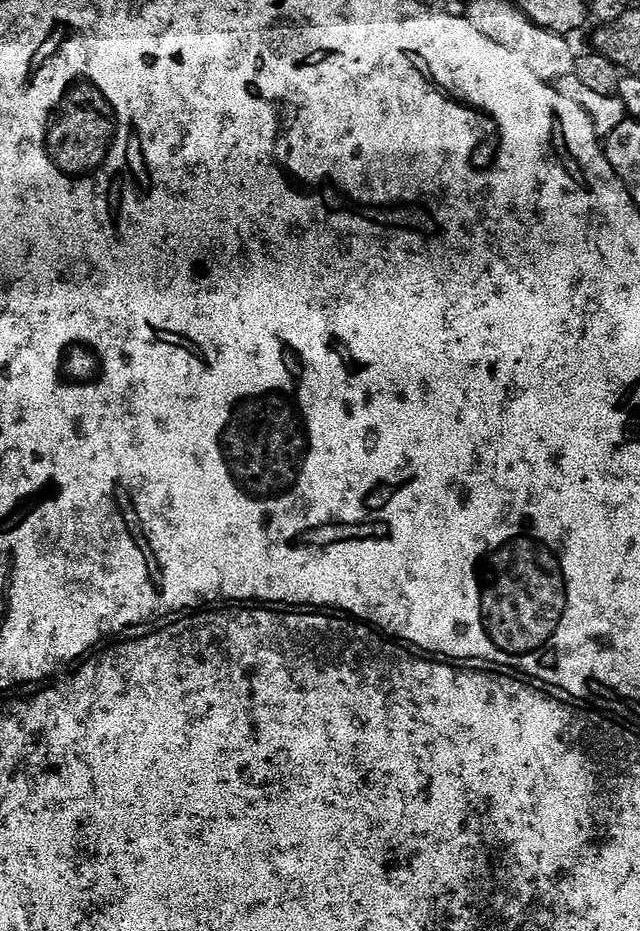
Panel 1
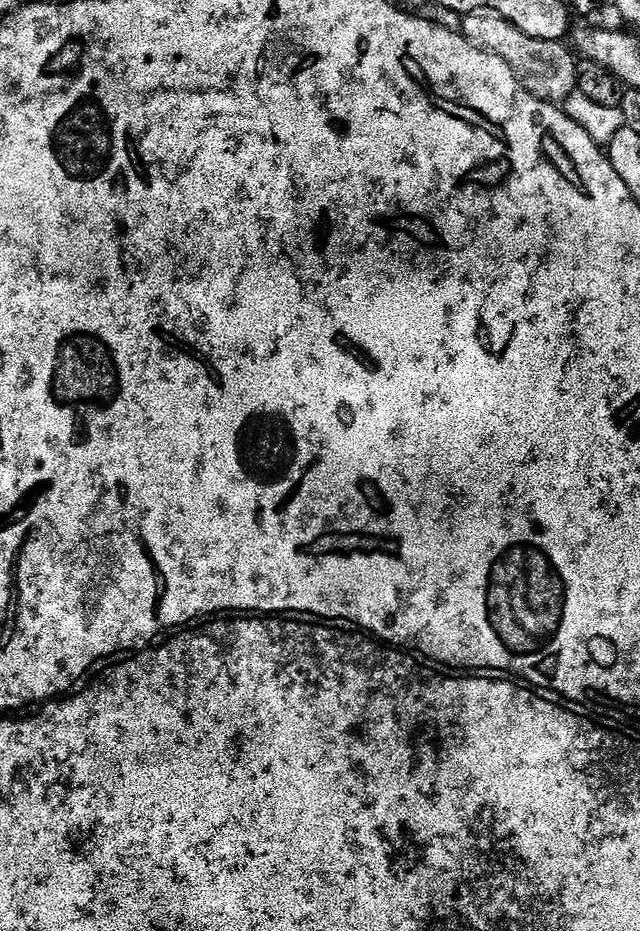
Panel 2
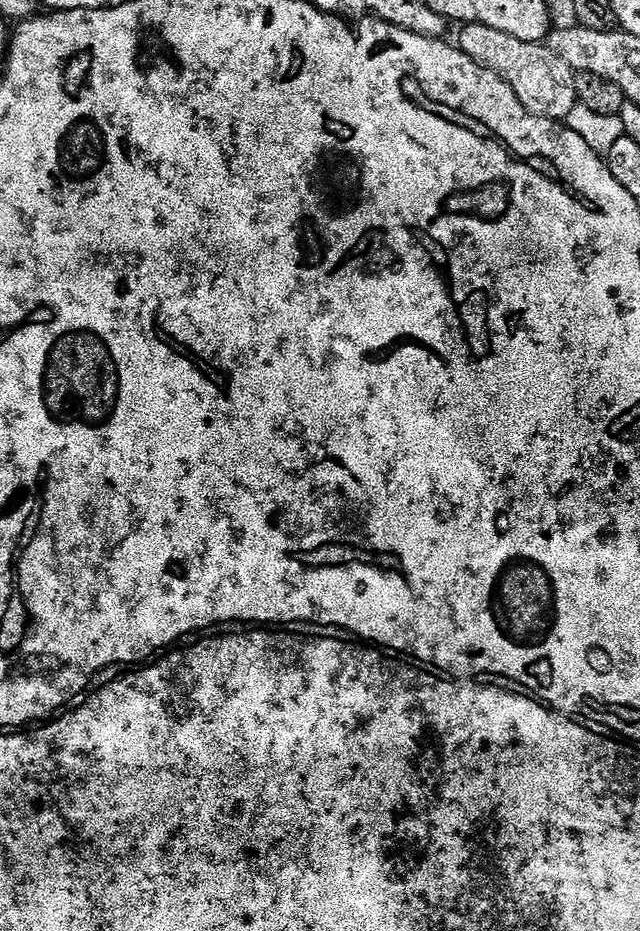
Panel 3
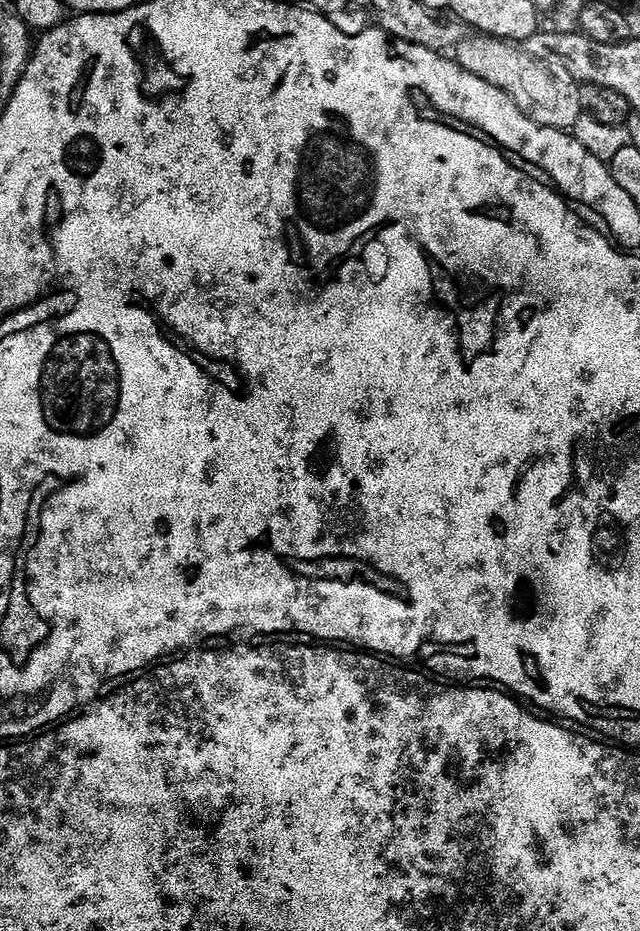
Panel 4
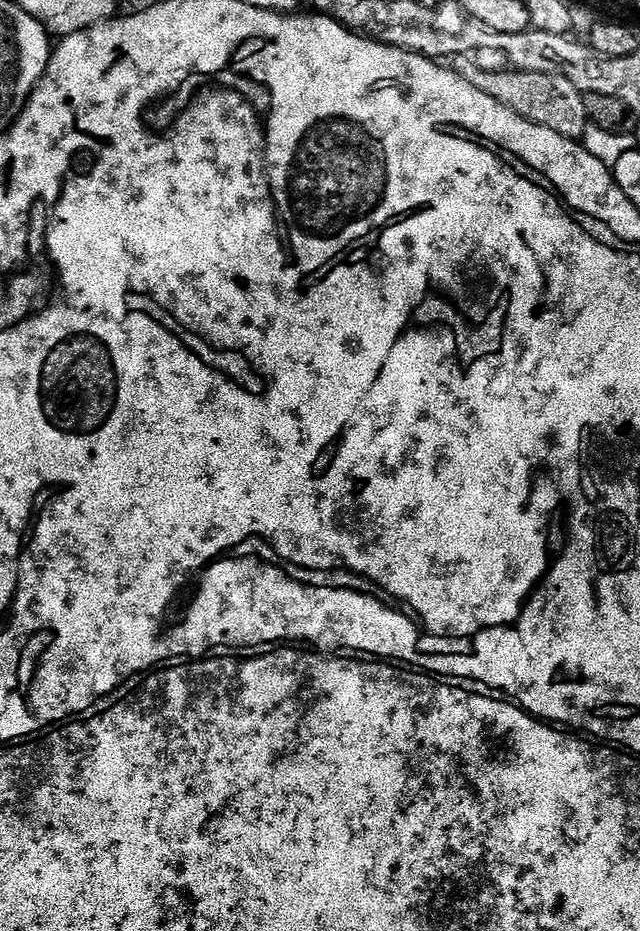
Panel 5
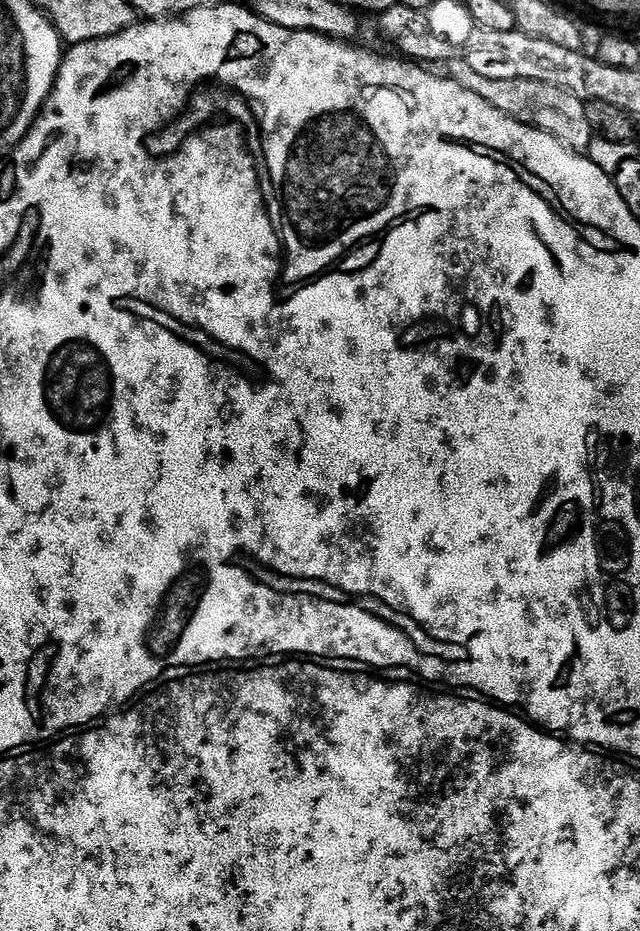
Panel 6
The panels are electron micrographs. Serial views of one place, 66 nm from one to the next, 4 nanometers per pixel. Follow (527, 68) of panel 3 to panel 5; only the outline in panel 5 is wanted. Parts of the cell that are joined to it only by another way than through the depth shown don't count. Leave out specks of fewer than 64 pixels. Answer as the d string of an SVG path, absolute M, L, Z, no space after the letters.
M468 54L455 57L454 70L462 78L466 78L470 86L482 90L482 94L490 94L490 98L502 102L502 106L514 110L522 118L538 126L546 126L554 130L554 134L562 134L568 140L579 141L589 126L590 121L584 105L585 93L579 92L574 82L570 82L559 71L491 72L482 70L482 66L478 66Z

